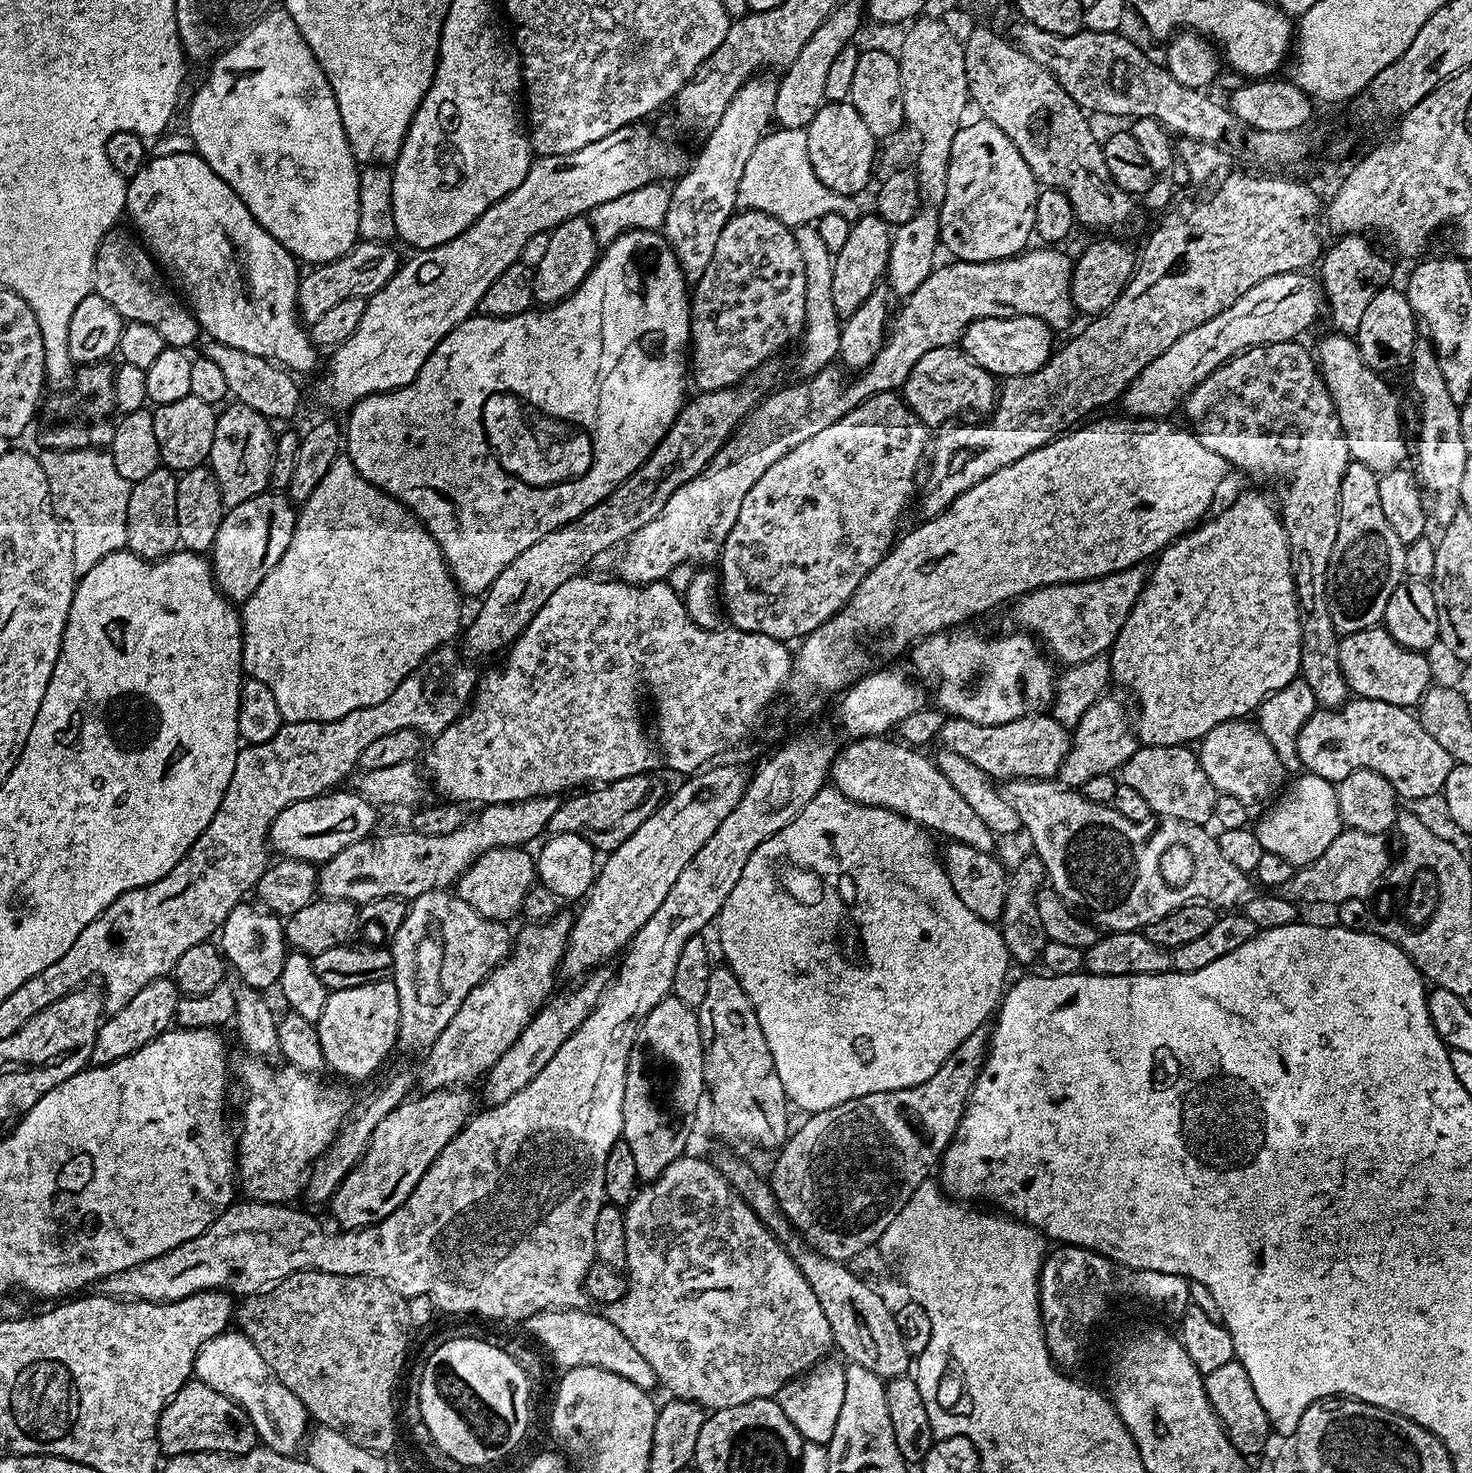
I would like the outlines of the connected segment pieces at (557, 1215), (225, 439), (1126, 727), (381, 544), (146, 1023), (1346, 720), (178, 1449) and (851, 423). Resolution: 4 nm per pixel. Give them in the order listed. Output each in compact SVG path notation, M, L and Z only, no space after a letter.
M662 902L658 910L649 918L643 926L637 930L623 953L624 965L620 973L605 988L600 1001L592 1009L592 1013L585 1018L580 1026L574 1030L562 1046L558 1046L556 1053L537 1072L536 1077L520 1090L505 1104L493 1104L485 1107L485 1112L477 1111L465 1124L463 1130L450 1141L440 1152L431 1166L426 1170L424 1177L418 1182L416 1188L408 1195L406 1202L394 1214L390 1214L378 1224L359 1230L340 1230L327 1232L314 1217L308 1212L295 1212L292 1206L278 1204L257 1204L255 1202L233 1203L223 1209L219 1217L212 1221L201 1236L188 1240L176 1248L170 1249L164 1256L155 1256L138 1266L130 1266L128 1270L122 1270L118 1274L110 1274L104 1280L99 1281L98 1288L103 1295L118 1296L121 1300L180 1300L182 1297L192 1296L195 1292L205 1290L227 1290L240 1298L252 1298L261 1290L267 1289L277 1280L285 1280L295 1272L325 1272L326 1274L346 1274L347 1276L377 1276L382 1278L394 1290L401 1292L406 1298L410 1296L429 1296L432 1303L443 1312L465 1312L472 1314L476 1308L480 1311L476 1314L482 1318L486 1312L496 1312L493 1321L503 1321L507 1316L520 1316L531 1313L533 1310L545 1308L579 1308L585 1303L584 1275L588 1267L596 1260L594 1250L594 1218L598 1218L598 1210L606 1202L604 1195L604 1163L606 1154L621 1139L624 1130L622 1118L622 1102L624 1101L624 1087L626 1086L626 1066L628 1065L628 1052L632 1048L633 1025L628 1023L639 1021L644 1013L663 1000L672 991L672 979L674 978L674 966L678 966L678 956L672 958L672 922L676 922L676 914L672 918L672 908L668 904L676 902Z
M233 403L233 408L225 407L217 415L216 429L214 430L214 446L210 446L206 464L212 469L212 477L220 491L220 502L225 509L238 506L238 502L246 502L246 498L254 498L262 494L269 485L268 474L272 470L272 432L269 421L262 414L250 410L244 404Z
M1105 698L1096 699L1071 733L1070 747L1064 765L1059 770L1059 779L1068 786L1082 786L1095 776L1115 773L1135 754L1137 747L1138 741L1133 729L1129 721L1128 724L1124 721L1124 716L1116 709L1115 702Z
M337 458L330 467L326 469L315 481L316 484L312 488L312 493L308 496L308 501L304 505L299 505L296 514L296 525L294 526L292 537L288 549L280 558L278 564L270 570L270 574L266 574L266 578L262 578L262 582L258 586L258 590L254 590L254 594L249 600L244 601L242 611L240 612L239 631L242 633L240 641L240 663L243 671L248 676L258 678L258 682L264 683L270 690L270 694L274 694L274 702L278 702L278 710L280 711L281 721L291 722L294 720L337 720L346 714L350 714L350 710L362 710L374 706L378 702L382 702L382 698L390 698L390 694L398 686L398 682L402 682L407 678L418 665L424 663L433 652L443 649L447 640L455 641L458 633L462 628L462 620L460 624L460 600L458 589L452 578L452 573L448 571L448 563L444 560L444 554L441 552L438 542L432 537L431 532L416 519L416 515L410 511L407 506L401 504L394 496L389 496L382 488L376 488L370 482L366 482L366 478L362 478L362 474L358 474L358 470L352 465L352 461L347 458Z
M161 978L150 982L122 1010L111 1013L101 1023L98 1034L94 1038L91 1063L109 1064L118 1058L124 1058L134 1054L142 1046L146 1046L156 1036L169 1031L170 1023L173 1021L176 1012L176 1003L180 1000L182 993L177 990L176 984L171 978Z
M1363 698L1349 699L1335 710L1313 712L1300 727L1296 750L1305 773L1339 782L1354 770L1369 768L1392 783L1397 797L1408 800L1437 795L1454 763L1409 709Z
M195 1378L183 1384L176 1396L172 1397L160 1412L156 1434L159 1451L168 1456L177 1456L183 1452L243 1454L258 1444L254 1426L242 1410L242 1406L238 1406L230 1397L218 1394L218 1390Z
M895 391L879 392L877 396L871 396L868 400L863 400L850 414L838 418L834 426L826 426L826 430L821 430L819 434L814 434L814 438L806 438L802 446L794 446L774 466L770 466L750 490L738 506L738 516L730 534L726 538L724 548L720 551L718 561L718 584L722 589L722 608L730 619L731 627L740 629L741 632L753 632L754 634L766 634L770 638L781 642L799 641L822 625L832 616L835 616L848 599L852 597L854 590L864 581L866 574L882 562L882 558L891 549L894 543L892 536L892 523L904 512L904 507L908 504L908 495L912 491L915 493L918 488L916 475L920 472L920 463L924 460L924 451L930 448L930 429L926 427L918 417L916 417L908 405Z

